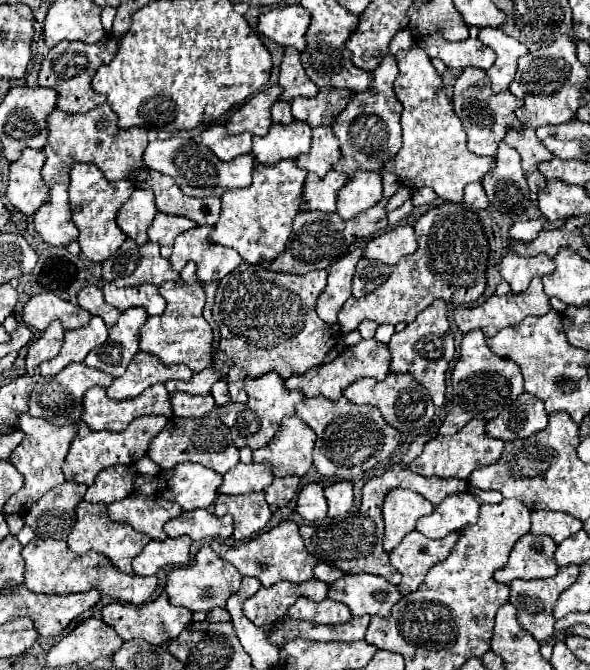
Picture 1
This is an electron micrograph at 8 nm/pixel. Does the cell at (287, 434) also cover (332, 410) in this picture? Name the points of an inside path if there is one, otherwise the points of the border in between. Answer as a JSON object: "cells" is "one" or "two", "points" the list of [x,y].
{"cells":"two","points":[[297,415],[317,435],[313,450],[313,465]]}

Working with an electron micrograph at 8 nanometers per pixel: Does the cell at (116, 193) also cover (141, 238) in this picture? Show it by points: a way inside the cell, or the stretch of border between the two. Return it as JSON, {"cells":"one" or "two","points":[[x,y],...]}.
{"cells":"two","points":[[127,238],[124,231],[118,227],[116,217],[120,207],[130,199],[135,188]]}

